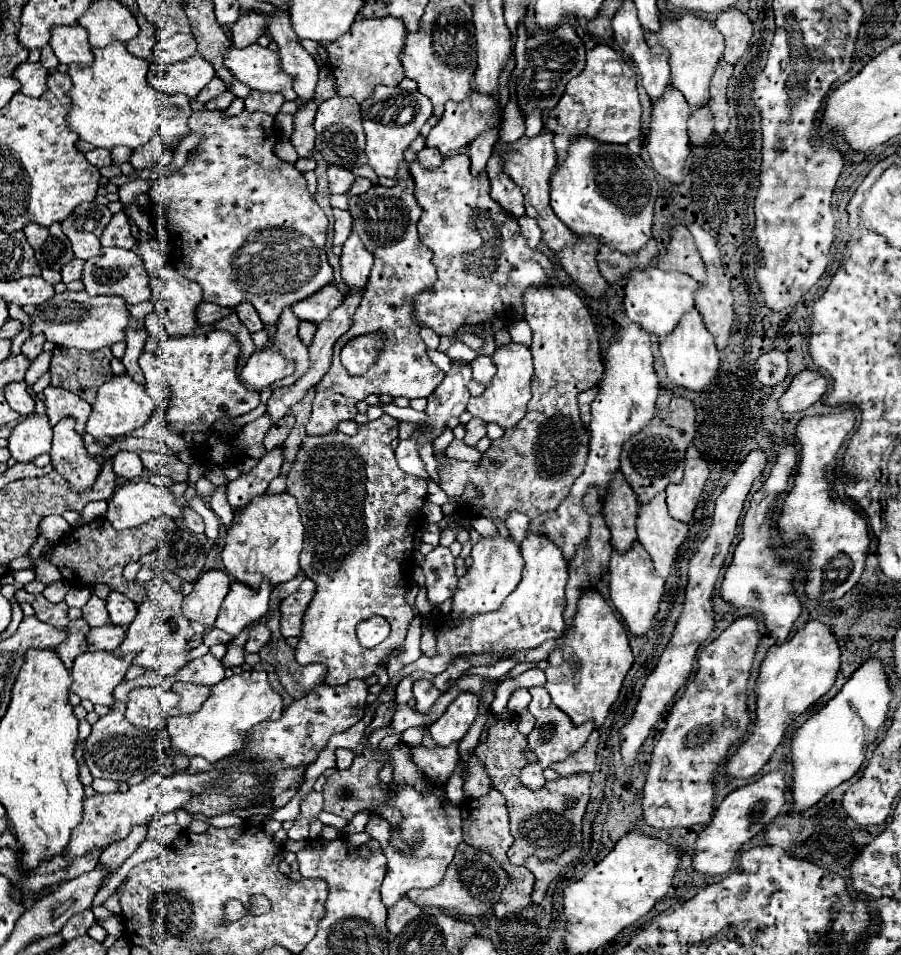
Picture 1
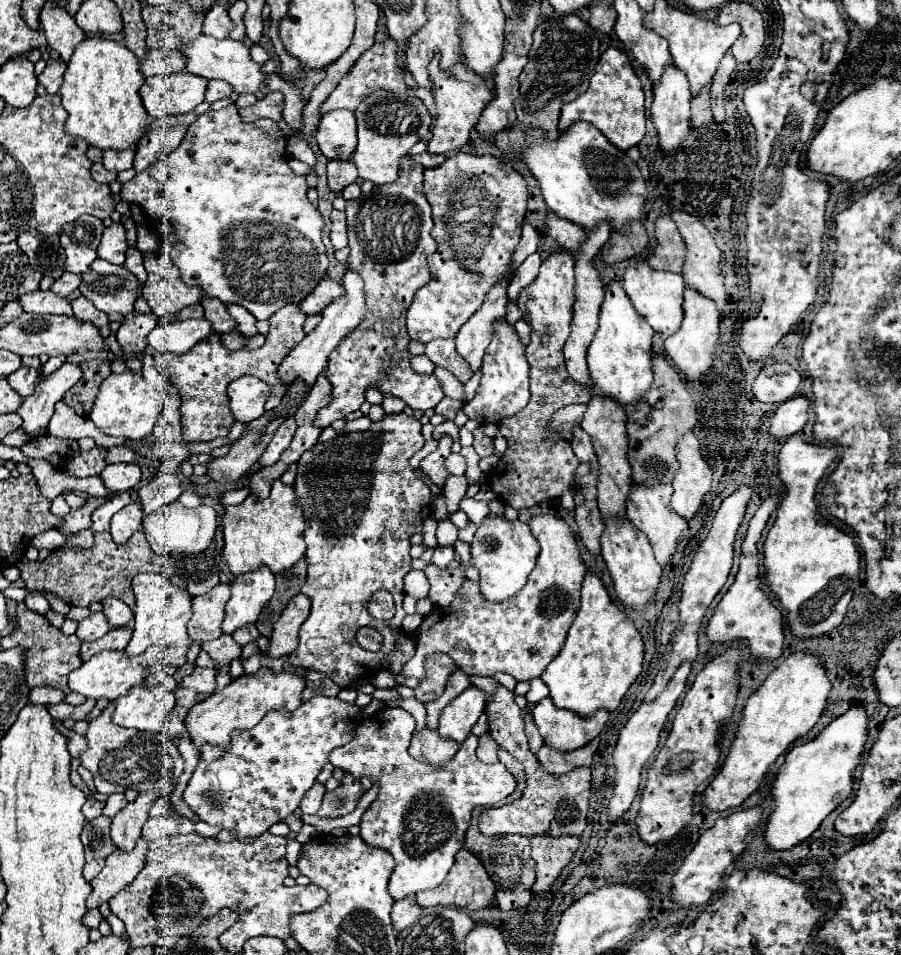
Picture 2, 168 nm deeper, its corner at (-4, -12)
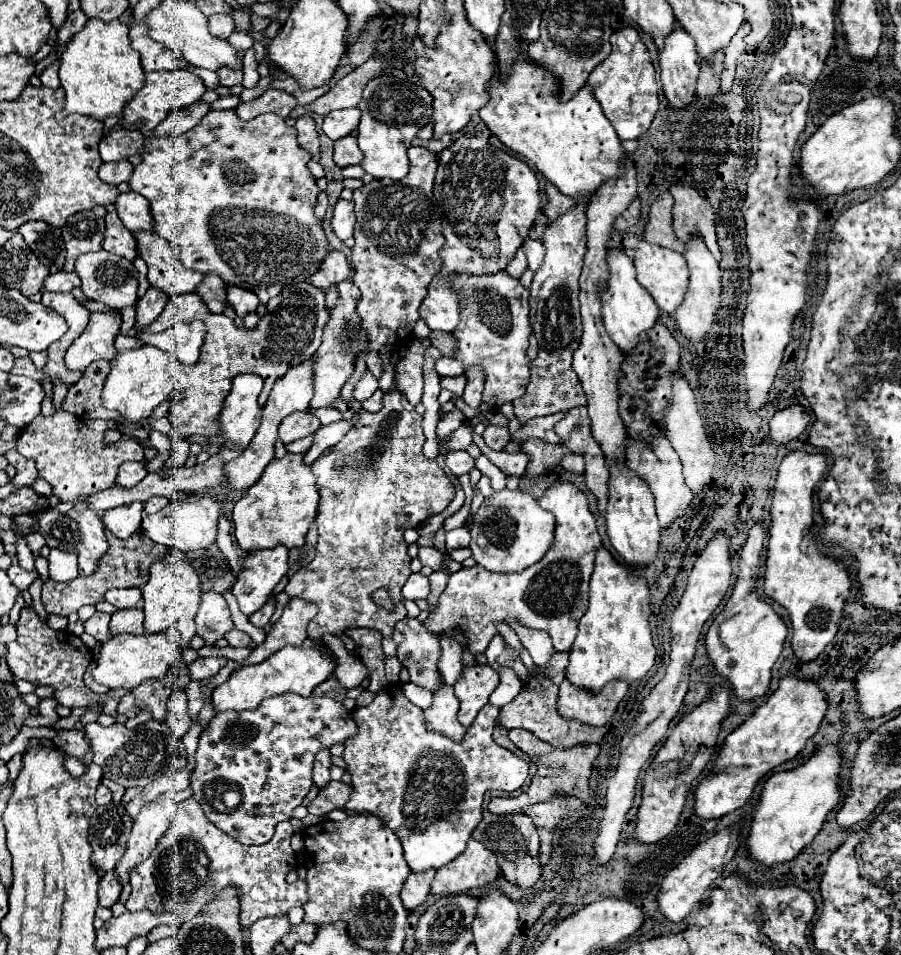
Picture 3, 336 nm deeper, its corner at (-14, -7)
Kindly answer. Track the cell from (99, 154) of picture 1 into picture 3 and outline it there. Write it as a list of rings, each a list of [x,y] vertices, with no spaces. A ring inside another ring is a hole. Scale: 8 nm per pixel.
[[[117,161],[117,163],[103,163],[99,167],[99,177],[105,183],[111,185],[119,185],[123,181],[127,181],[133,173],[133,165],[129,161]]]

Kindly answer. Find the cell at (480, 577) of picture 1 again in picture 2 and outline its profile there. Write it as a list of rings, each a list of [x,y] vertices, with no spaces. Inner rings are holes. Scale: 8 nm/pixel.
[[[489,514],[479,524],[471,542],[471,562],[479,570],[481,592],[491,602],[501,602],[517,594],[537,562],[539,544],[531,534],[529,524],[521,520],[507,520],[501,514]],[[523,550],[523,552],[521,552]]]

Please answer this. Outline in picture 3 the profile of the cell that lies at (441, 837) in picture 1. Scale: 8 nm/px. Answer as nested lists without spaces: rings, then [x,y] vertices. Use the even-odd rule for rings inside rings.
[[[389,683],[385,691],[375,695],[371,705],[357,707],[353,711],[353,719],[359,723],[359,735],[343,743],[343,759],[347,763],[347,771],[353,773],[353,795],[347,801],[347,809],[351,807],[355,813],[375,815],[381,819],[399,837],[405,851],[405,861],[413,873],[441,869],[457,859],[465,851],[473,829],[481,821],[483,795],[493,789],[513,793],[527,779],[527,761],[493,741],[497,713],[499,707],[485,705],[467,729],[463,743],[451,743],[451,739],[427,731],[423,711],[403,697],[401,683]]]

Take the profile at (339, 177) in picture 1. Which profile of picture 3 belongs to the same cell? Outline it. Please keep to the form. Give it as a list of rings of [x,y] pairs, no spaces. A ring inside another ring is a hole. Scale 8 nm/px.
[[[357,133],[347,135],[347,139],[341,139],[339,143],[335,143],[335,163],[341,169],[349,165],[359,165],[361,159],[363,159],[363,153],[357,145]]]

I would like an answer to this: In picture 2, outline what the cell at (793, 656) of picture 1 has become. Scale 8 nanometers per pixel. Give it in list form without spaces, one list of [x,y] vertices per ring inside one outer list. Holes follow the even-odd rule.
[[[791,654],[787,660],[783,660],[747,700],[731,750],[721,764],[719,774],[703,792],[703,806],[711,812],[741,806],[759,788],[763,774],[777,760],[777,756],[817,724],[829,690],[831,680],[815,656]]]

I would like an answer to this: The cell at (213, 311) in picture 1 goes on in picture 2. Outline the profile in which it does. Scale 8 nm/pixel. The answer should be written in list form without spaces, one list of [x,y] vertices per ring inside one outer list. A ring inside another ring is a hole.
[[[191,318],[173,324],[165,322],[149,332],[147,344],[163,354],[185,354],[209,334],[211,322],[207,318]]]

